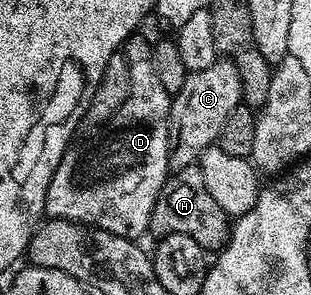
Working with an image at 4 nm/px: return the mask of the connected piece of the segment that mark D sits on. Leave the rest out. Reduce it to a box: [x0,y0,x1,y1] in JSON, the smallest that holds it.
[47,34,172,241]

